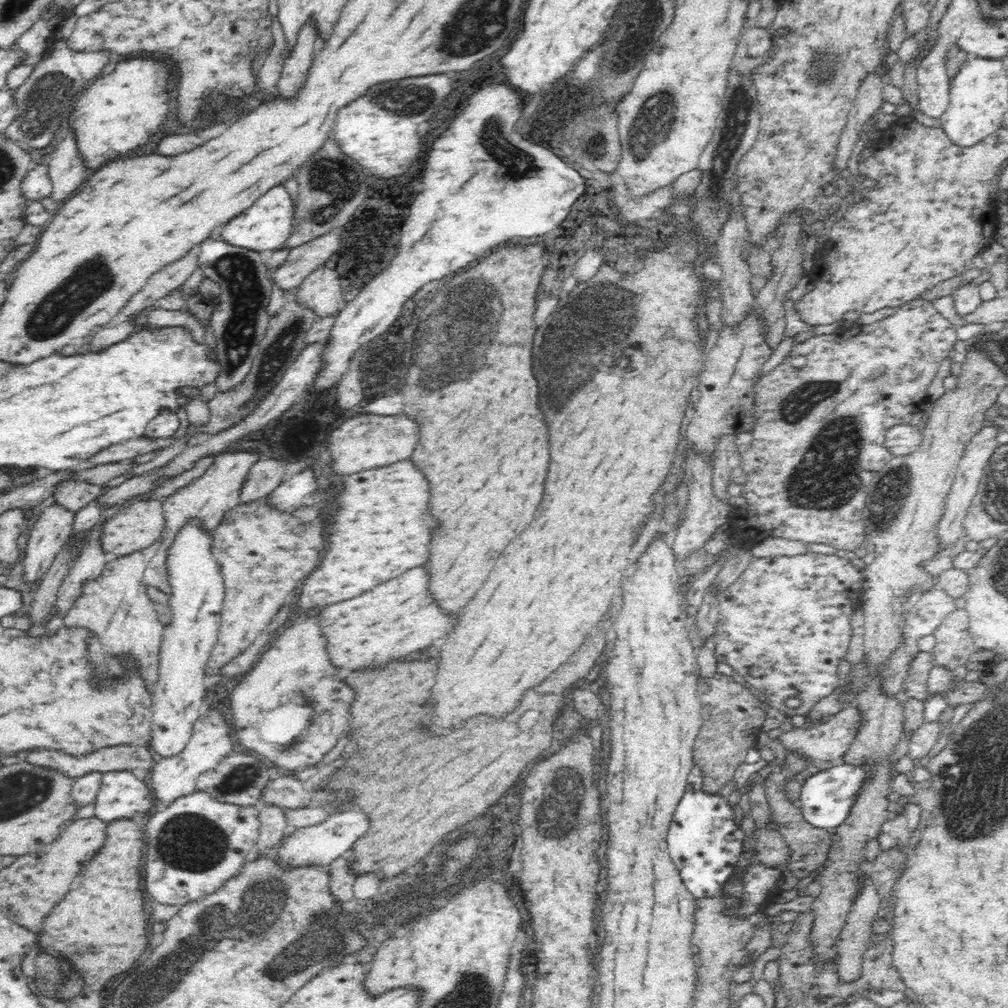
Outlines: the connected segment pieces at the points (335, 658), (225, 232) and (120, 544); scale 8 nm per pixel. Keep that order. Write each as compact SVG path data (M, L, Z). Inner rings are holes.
M412 568L358 598L326 606L320 612L320 624L328 640L330 662L336 668L360 670L368 666L386 666L390 660L426 648L456 624L456 616L446 616L434 604L428 594L428 576L424 568Z
M274 185L274 188L270 188L268 192L258 197L258 200L255 200L250 208L224 225L221 232L222 240L232 246L249 248L254 252L280 249L293 232L295 208L296 206L290 199L290 194L286 191L285 185Z
M155 498L134 500L134 502L118 509L118 512L103 522L102 530L99 532L104 553L111 556L122 557L144 550L154 544L165 529L165 516L163 513L163 502Z

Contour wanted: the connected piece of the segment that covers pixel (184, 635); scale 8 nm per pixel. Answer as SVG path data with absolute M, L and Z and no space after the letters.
M192 518L180 528L169 548L166 562L170 593L166 596L171 620L163 629L160 644L159 676L152 690L153 721L146 745L161 758L176 756L188 744L194 722L200 718L204 693L209 688L205 674L211 650L218 640L222 606L224 606L224 580L220 565L211 548L212 534L203 529L199 518Z

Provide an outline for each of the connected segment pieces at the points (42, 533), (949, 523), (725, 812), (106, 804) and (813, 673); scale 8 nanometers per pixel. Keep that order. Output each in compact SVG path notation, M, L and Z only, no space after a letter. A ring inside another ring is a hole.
M57 504L46 507L30 531L21 560L23 582L36 582L50 570L73 531L75 513Z
M983 427L974 434L963 452L959 462L958 474L956 474L956 480L954 480L954 483L952 483L948 491L945 500L945 509L937 524L937 539L939 540L940 549L944 549L943 552L945 552L946 549L950 549L954 542L960 538L958 534L962 532L962 522L964 522L966 510L968 510L968 506L972 504L972 498L974 498L976 492L978 492L978 486L980 486L984 468L986 468L986 464L988 464L993 450L996 450L999 446L996 434L1000 430L1000 428Z
M694 764L666 836L672 862L680 870L686 888L696 896L696 900L717 896L735 874L745 836L734 821L734 810L728 805L728 798L702 791L702 777L702 772Z
M132 771L102 773L101 787L94 804L94 816L109 823L131 819L136 812L146 812L154 796L148 780L139 780Z
M809 552L804 555L792 557L753 557L741 575L732 584L720 591L717 596L718 614L716 631L712 636L715 642L714 655L721 662L732 666L733 672L738 672L738 674L741 674L745 678L747 686L757 688L762 695L768 698L769 704L775 709L781 710L788 719L794 713L807 716L816 703L830 696L832 692L836 691L839 685L838 680L840 678L838 677L838 673L836 673L836 669L840 659L845 657L850 637L853 635L850 620L852 613L855 611L855 608L852 608L852 600L850 600L852 594L848 594L848 590L842 586L842 584L846 584L846 580L860 580L860 570L854 570L852 568L852 562L848 559L832 554L814 554ZM789 697L800 699L802 701L801 705L797 709L789 708L785 704L785 700Z

